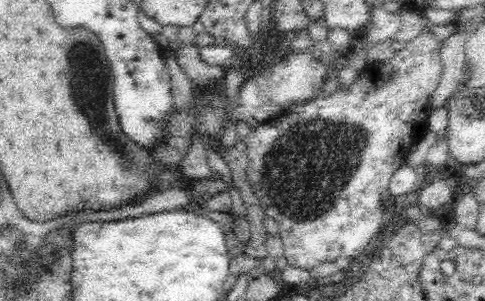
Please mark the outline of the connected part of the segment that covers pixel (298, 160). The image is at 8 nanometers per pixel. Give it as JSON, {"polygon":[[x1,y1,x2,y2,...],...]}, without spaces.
{"polygon":[[425,28,417,38,405,44,403,50,396,51,388,61,375,62,369,65,369,69,371,70,371,76,373,76,373,86,369,88,368,92,361,90,361,94,359,94,359,86,363,88,363,82,359,80,357,84,353,83,344,89,339,88,327,97,317,97,312,101,293,105,285,109,284,113,281,113,278,117,255,124,246,138,249,160,246,173,249,185,253,194,260,200,264,214,271,216,278,224,277,234,280,236,283,245,282,259,289,266,309,271,322,262,335,262,339,256,352,259,359,256,365,250,367,244,371,242,371,238,375,238,380,234,380,230,385,223,385,214,381,212,380,206,384,201,385,194,387,194,393,173,404,163,405,155,411,146,427,130,426,120,430,109,430,96,437,88,443,70,438,41,430,29]]}

